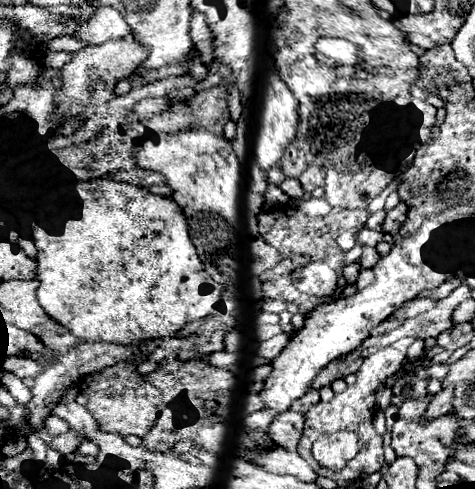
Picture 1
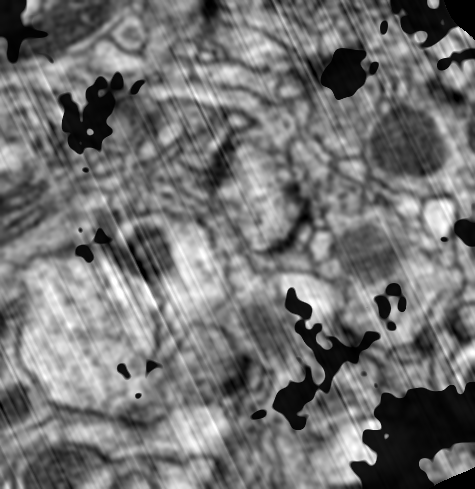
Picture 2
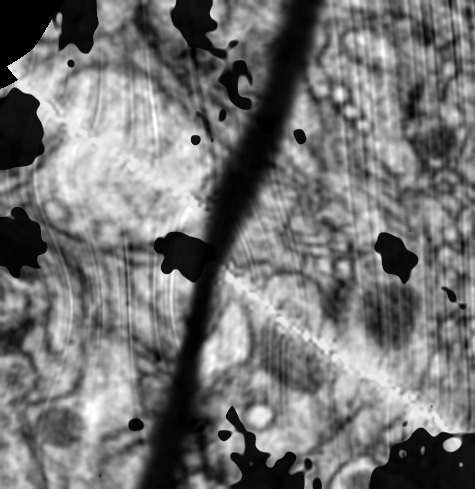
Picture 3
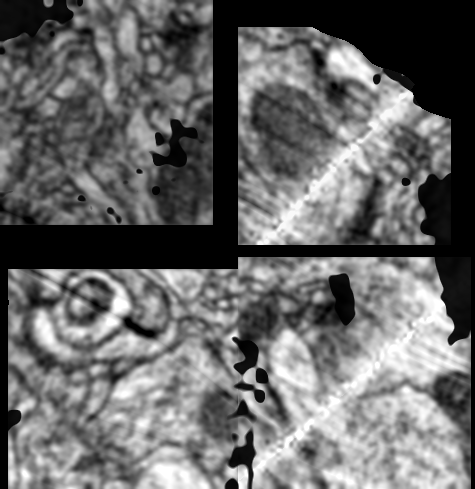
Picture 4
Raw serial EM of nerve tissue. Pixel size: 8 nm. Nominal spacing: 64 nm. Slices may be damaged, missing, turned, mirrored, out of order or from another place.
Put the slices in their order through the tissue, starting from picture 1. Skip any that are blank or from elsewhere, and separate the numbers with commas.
1, 3, 2, 4

